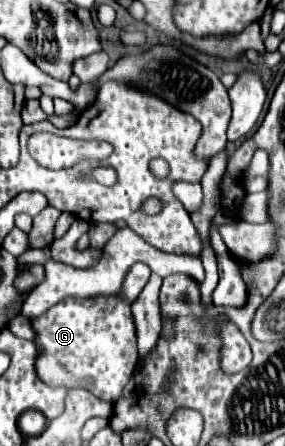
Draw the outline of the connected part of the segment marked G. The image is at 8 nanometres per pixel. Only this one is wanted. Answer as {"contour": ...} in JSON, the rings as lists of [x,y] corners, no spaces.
{"contour":[[[136,262],[122,284],[122,298],[90,298],[90,302],[66,298],[66,302],[58,302],[46,310],[42,318],[32,318],[30,326],[38,334],[36,346],[40,350],[36,374],[42,382],[66,390],[80,386],[106,402],[116,402],[138,362],[136,326],[130,306],[146,286],[150,274],[146,264]]]}

